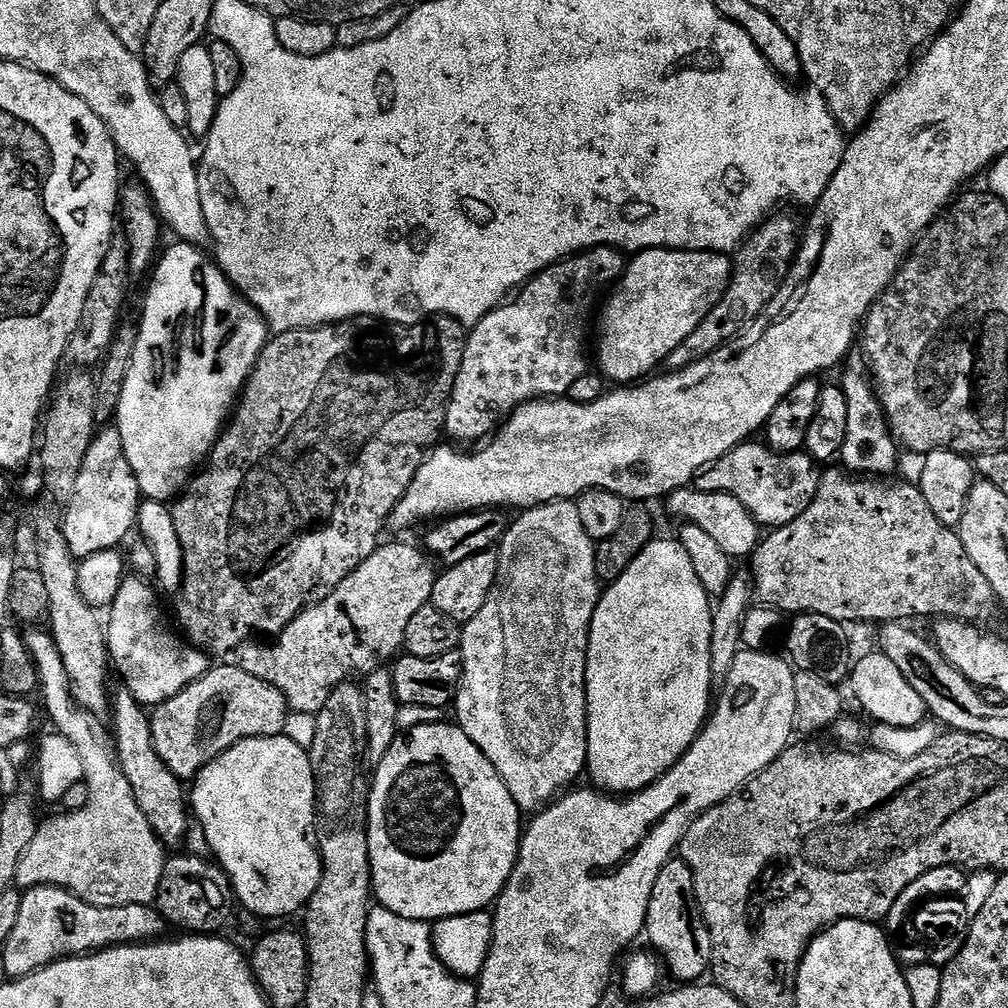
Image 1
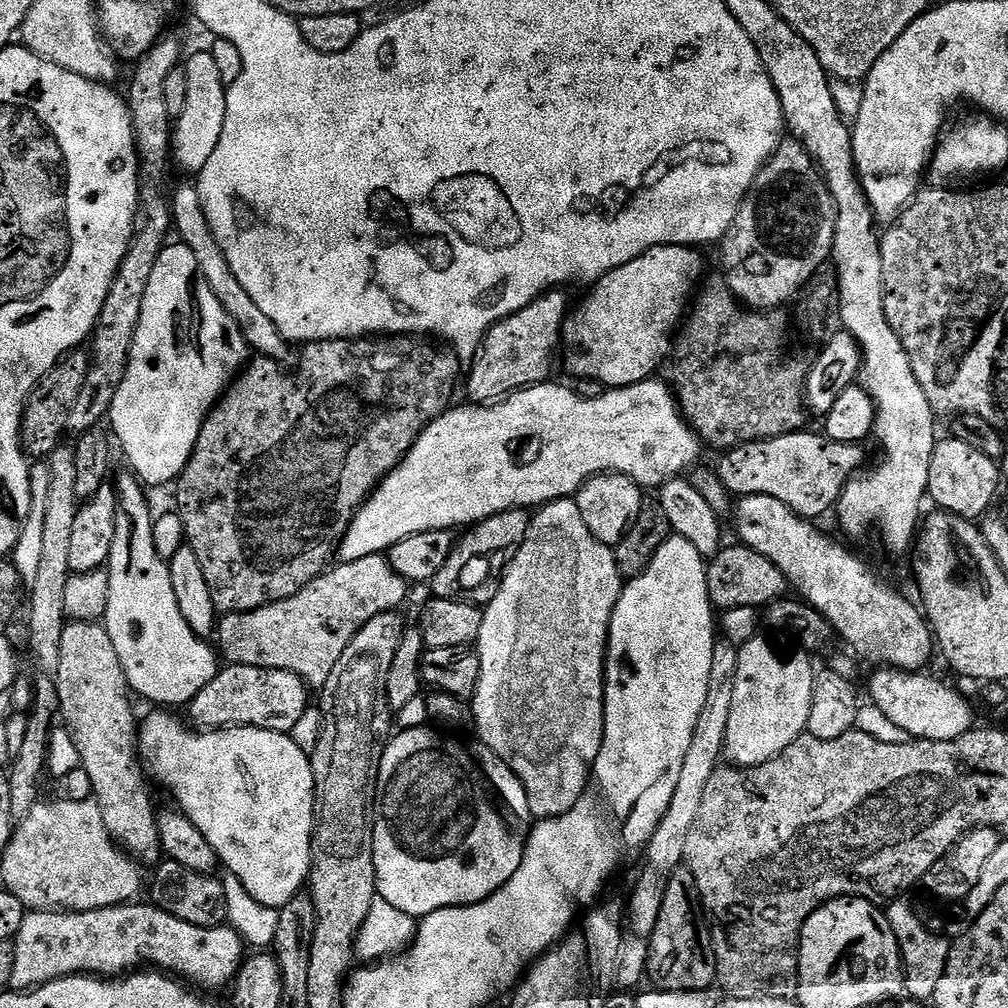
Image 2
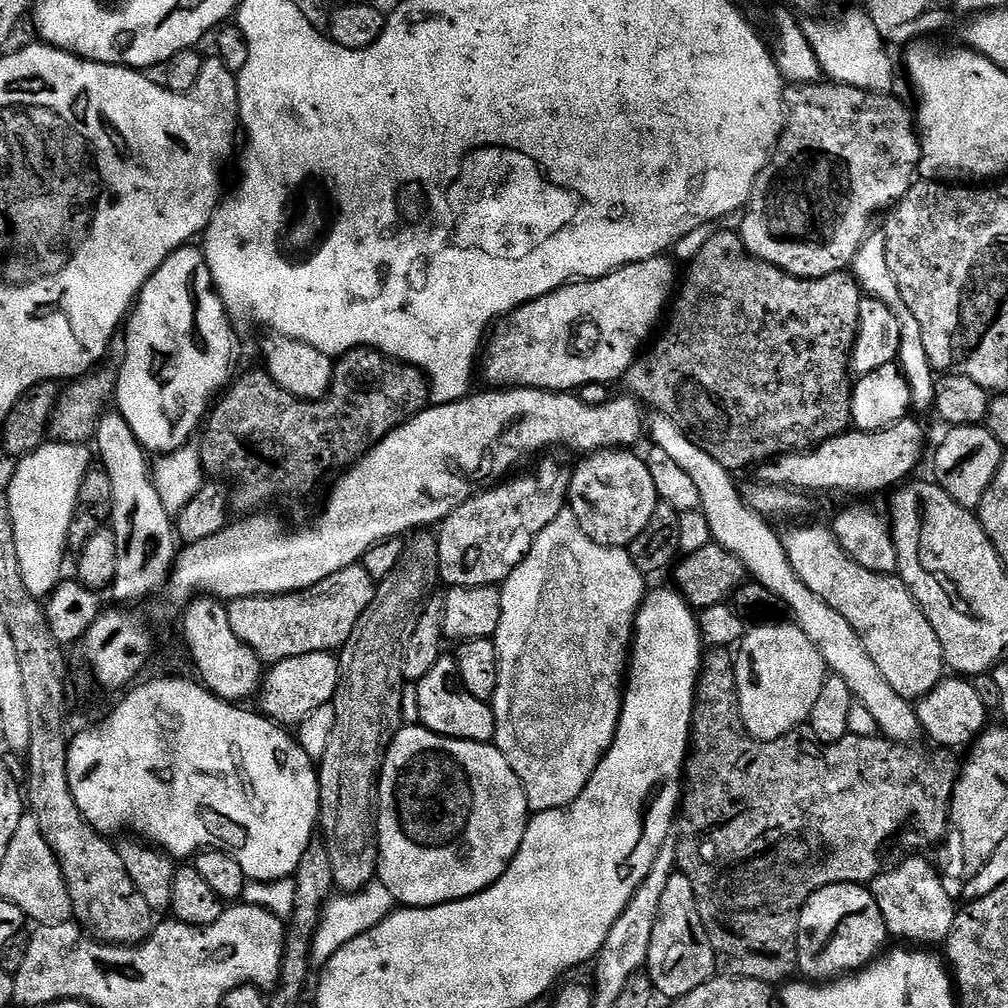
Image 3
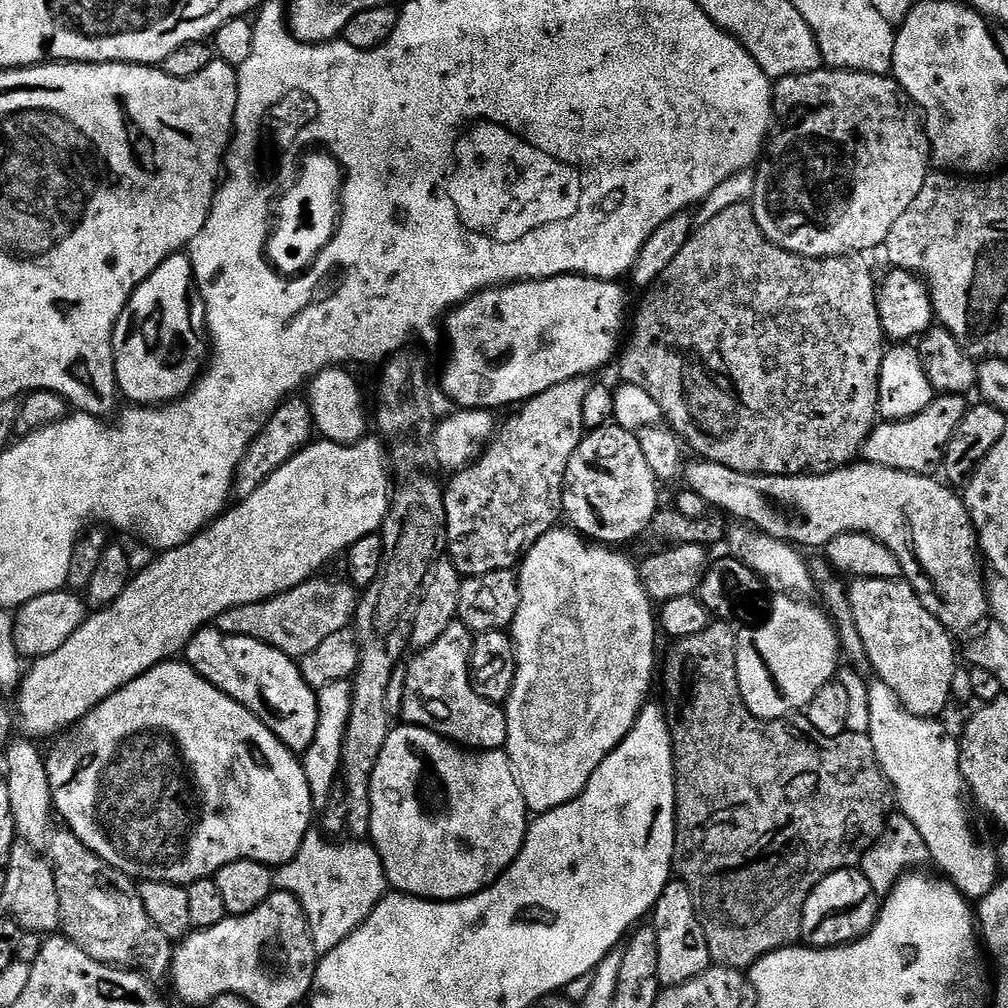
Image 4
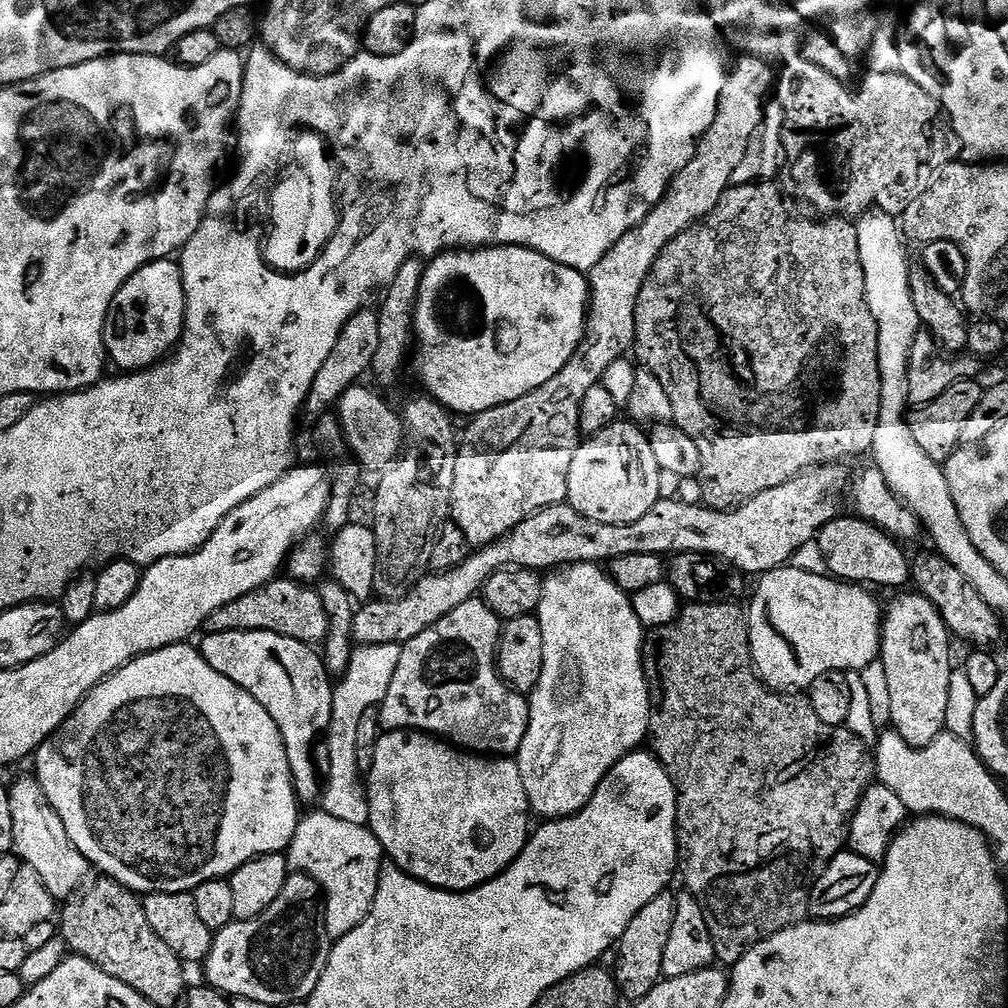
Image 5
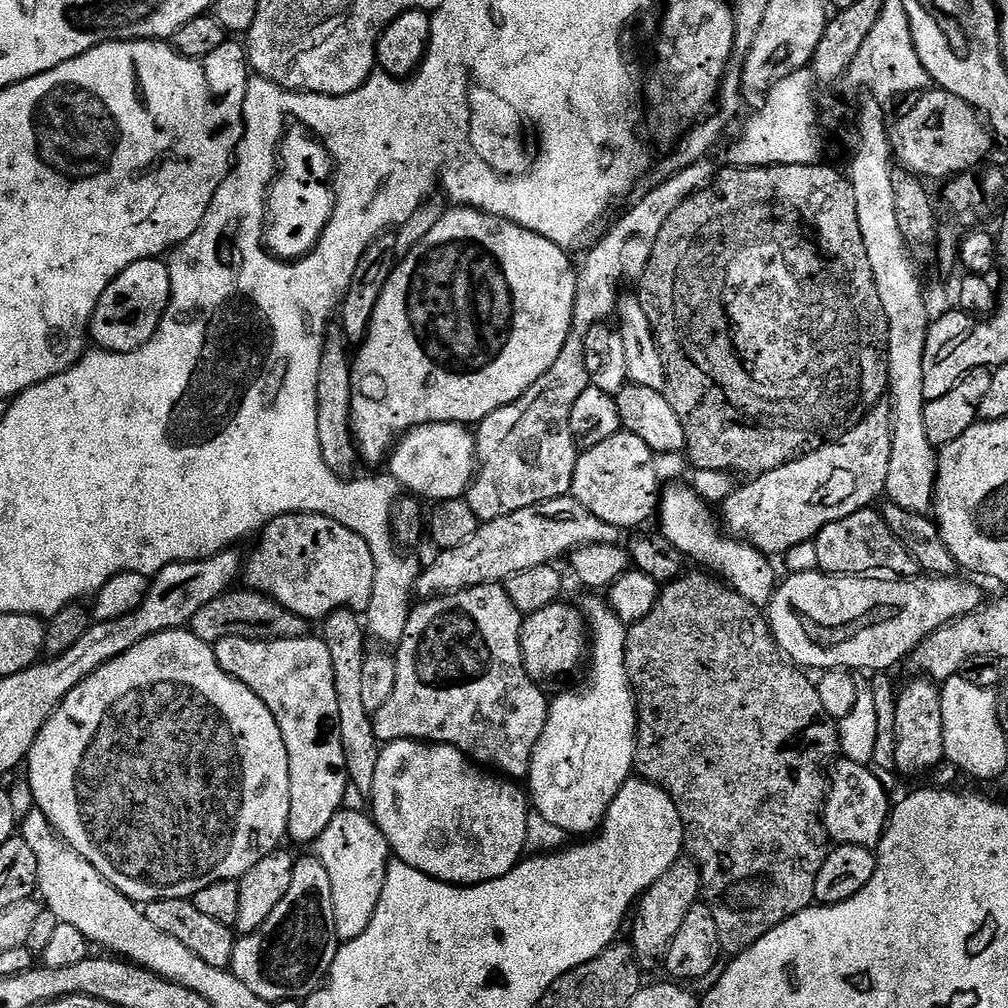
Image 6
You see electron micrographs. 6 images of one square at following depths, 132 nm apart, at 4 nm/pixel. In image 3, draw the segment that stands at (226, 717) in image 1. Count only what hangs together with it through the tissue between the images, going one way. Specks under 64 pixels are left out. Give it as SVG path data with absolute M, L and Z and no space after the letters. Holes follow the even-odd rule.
M332 652L298 654L298 658L277 660L269 668L272 669L263 673L258 689L258 708L269 720L281 726L300 725L306 718L310 718L310 714L314 714L314 710L331 704L336 696L340 681L340 661Z

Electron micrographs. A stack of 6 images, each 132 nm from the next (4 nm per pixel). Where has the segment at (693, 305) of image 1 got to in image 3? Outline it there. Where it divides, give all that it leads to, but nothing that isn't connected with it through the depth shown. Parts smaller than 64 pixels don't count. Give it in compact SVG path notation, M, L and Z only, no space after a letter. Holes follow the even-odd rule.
M667 255L655 256L654 258L643 260L637 264L628 264L624 268L619 268L616 272L611 272L609 276L599 276L597 280L569 282L565 284L564 287L554 290L550 294L546 294L534 302L523 304L521 308L511 312L509 316L504 317L503 320L499 321L499 323L491 329L490 339L487 341L486 351L482 356L482 372L484 368L484 380L488 383L485 385L491 386L496 390L503 390L506 388L537 388L543 392L572 394L588 384L611 385L613 383L612 380L616 380L616 382L623 381L632 363L636 361L637 356L641 355L642 349L649 343L648 335L650 335L652 331L654 331L653 333L657 331L658 325L661 323L662 317L669 307L670 297L677 287L678 272L676 276L676 268L668 259L669 257Z

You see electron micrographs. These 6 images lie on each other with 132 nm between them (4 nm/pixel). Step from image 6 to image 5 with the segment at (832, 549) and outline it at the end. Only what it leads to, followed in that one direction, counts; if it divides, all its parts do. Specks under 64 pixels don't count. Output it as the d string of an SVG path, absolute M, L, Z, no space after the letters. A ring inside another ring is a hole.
M854 514L837 515L836 519L830 521L825 528L820 530L818 541L821 544L822 555L826 560L826 566L829 573L835 579L845 581L850 584L858 584L861 586L873 586L877 584L880 588L900 588L896 590L904 590L910 584L910 556L903 552L901 545L892 537L887 536L878 526L874 526L870 522L860 519Z

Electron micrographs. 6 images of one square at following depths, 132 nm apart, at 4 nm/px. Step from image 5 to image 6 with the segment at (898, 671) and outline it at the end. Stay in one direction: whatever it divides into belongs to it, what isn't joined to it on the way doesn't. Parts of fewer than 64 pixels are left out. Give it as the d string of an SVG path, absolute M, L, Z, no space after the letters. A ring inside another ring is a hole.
M912 678L896 697L897 773L939 769L944 760L941 689L927 678Z

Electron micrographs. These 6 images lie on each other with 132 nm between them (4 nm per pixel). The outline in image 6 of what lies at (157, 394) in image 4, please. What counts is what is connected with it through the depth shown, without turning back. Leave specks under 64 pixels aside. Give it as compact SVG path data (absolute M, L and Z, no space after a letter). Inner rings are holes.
M163 259L139 260L126 266L126 270L122 270L122 274L118 274L118 278L106 286L106 294L98 298L90 325L91 343L93 340L96 343L93 345L105 352L138 350L150 342L150 338L154 338L172 291L174 285L170 282L168 265Z

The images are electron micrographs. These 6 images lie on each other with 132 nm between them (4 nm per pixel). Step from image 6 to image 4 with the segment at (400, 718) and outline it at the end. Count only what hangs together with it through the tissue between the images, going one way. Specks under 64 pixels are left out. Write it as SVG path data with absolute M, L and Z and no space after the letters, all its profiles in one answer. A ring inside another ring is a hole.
M452 624L433 645L415 653L404 673L403 719L438 732L446 740L468 750L495 752L508 742L508 717L499 704L482 698L472 685L474 633L467 625Z

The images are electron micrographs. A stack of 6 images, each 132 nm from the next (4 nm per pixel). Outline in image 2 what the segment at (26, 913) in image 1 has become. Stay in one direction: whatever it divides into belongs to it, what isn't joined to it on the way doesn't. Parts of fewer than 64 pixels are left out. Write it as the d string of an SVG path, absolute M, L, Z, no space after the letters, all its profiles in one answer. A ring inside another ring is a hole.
M151 902L117 904L115 908L95 908L89 912L65 912L63 910L32 910L25 915L22 930L14 941L14 970L11 987L16 990L41 988L64 976L90 975L97 978L120 978L131 974L141 966L151 966L176 978L188 976L187 983L196 990L220 988L231 985L246 959L246 945L231 926L203 928L190 926L166 914L166 910Z

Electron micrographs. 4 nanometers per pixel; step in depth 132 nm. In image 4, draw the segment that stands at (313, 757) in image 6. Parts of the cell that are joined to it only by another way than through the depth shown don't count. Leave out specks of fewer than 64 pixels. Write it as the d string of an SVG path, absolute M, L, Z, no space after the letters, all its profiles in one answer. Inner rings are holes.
M215 626L201 628L186 649L186 662L222 694L250 710L291 752L303 754L318 730L318 692L300 673L300 665L282 650L245 636L231 636Z

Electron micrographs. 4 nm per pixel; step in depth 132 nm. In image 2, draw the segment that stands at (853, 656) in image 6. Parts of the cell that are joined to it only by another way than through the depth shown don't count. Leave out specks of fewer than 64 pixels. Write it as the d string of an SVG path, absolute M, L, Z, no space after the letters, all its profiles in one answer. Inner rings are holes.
M763 638L739 645L734 703L730 706L724 743L724 756L729 765L753 768L770 762L790 742L807 733L817 669L812 668L813 657L807 651L798 652L797 656L783 660Z

